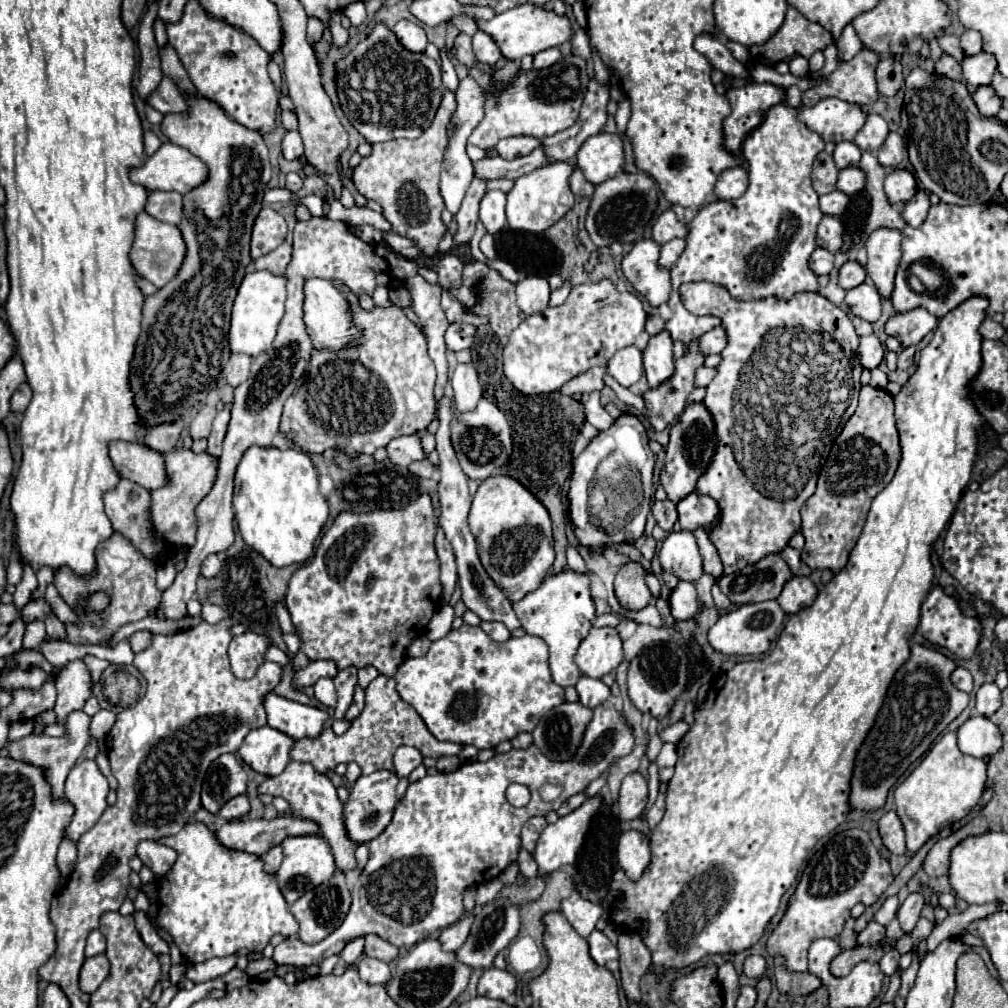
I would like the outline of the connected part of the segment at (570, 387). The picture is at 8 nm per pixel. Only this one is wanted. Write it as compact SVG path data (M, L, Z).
M589 368L587 372L581 372L579 376L571 378L567 384L563 384L563 388L559 388L561 394L575 394L575 392L581 392L581 394L589 394L593 390L601 390L603 388L603 374L605 374L605 368Z

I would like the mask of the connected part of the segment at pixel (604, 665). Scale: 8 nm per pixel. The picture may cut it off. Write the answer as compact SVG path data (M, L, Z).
M591 628L575 654L575 664L589 678L601 678L613 672L621 660L623 648L615 628Z

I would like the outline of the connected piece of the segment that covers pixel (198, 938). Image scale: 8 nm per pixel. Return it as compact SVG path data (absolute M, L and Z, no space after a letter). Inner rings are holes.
M201 822L185 824L177 836L165 836L155 842L167 844L177 852L177 860L171 866L171 872L167 872L159 880L159 926L163 926L167 934L171 934L187 964L205 962L215 956L231 956L239 948L247 948L249 952L263 952L271 936L281 934L289 938L297 934L299 924L289 912L275 876L263 872L263 862L259 856L225 848L215 838L215 832L211 832Z

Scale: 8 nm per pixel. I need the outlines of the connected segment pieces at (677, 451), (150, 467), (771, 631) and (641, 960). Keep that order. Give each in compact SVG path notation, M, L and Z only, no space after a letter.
M697 402L693 406L689 406L679 422L671 428L671 440L665 448L667 456L665 456L665 466L661 470L661 484L667 492L667 498L671 502L679 502L683 500L685 496L689 496L693 490L695 490L695 484L697 484L697 478L705 472L713 452L715 452L715 444L717 444L717 438L715 438L715 426L713 426L713 420L711 420L711 414L707 412L707 408L703 406L703 402Z
M111 442L109 456L115 472L147 490L161 488L167 482L165 460L159 452L147 450L135 442Z
M767 600L759 604L745 604L729 614L723 614L717 624L709 630L709 644L727 656L759 656L765 654L771 646L771 640L777 638L777 632L785 620L785 612L777 600Z
M633 932L619 934L619 964L621 964L621 986L629 1002L639 1002L639 980L647 972L651 964L651 952L641 942L641 938Z

